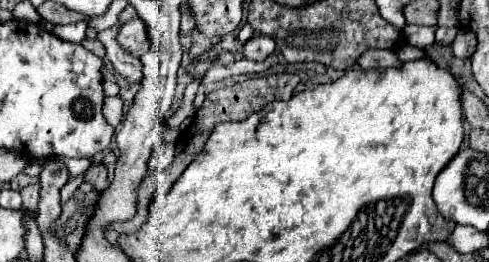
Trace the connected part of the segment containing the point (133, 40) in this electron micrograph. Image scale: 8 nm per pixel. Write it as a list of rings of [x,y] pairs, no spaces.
[[[140,17],[122,25],[116,35],[116,41],[124,51],[128,51],[130,55],[136,55],[136,57],[142,57],[150,49],[148,35],[146,35],[144,23],[140,21]]]

